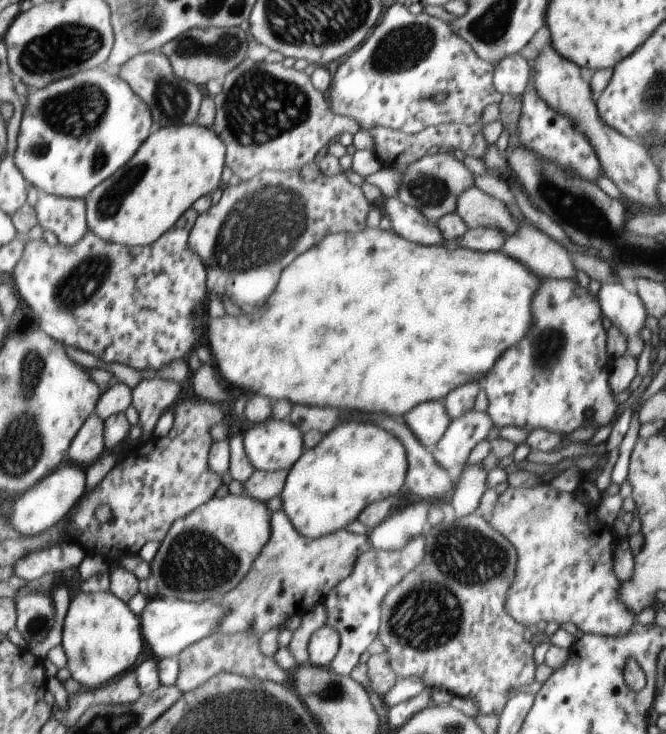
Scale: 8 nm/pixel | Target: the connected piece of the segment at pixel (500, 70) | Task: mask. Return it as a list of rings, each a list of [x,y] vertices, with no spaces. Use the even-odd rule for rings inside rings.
[[[520,53],[503,56],[495,65],[492,74],[492,84],[502,96],[520,96],[529,84],[529,67]]]

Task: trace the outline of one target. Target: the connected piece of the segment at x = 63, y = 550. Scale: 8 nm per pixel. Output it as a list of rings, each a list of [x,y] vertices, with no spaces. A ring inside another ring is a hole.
[[[64,542],[49,550],[32,551],[15,566],[15,575],[25,581],[33,582],[47,574],[59,574],[79,564],[88,555],[86,548],[79,542]]]

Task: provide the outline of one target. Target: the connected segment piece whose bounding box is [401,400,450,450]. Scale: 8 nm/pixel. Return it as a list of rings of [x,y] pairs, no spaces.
[[[442,401],[422,402],[403,416],[404,423],[416,435],[416,439],[428,450],[432,450],[443,436],[450,419],[445,414]]]

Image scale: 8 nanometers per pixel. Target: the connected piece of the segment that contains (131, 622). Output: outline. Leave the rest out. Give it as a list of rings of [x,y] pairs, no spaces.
[[[113,591],[84,593],[69,600],[62,626],[62,641],[71,678],[88,689],[101,688],[109,681],[133,671],[145,652],[143,621],[129,604]]]

